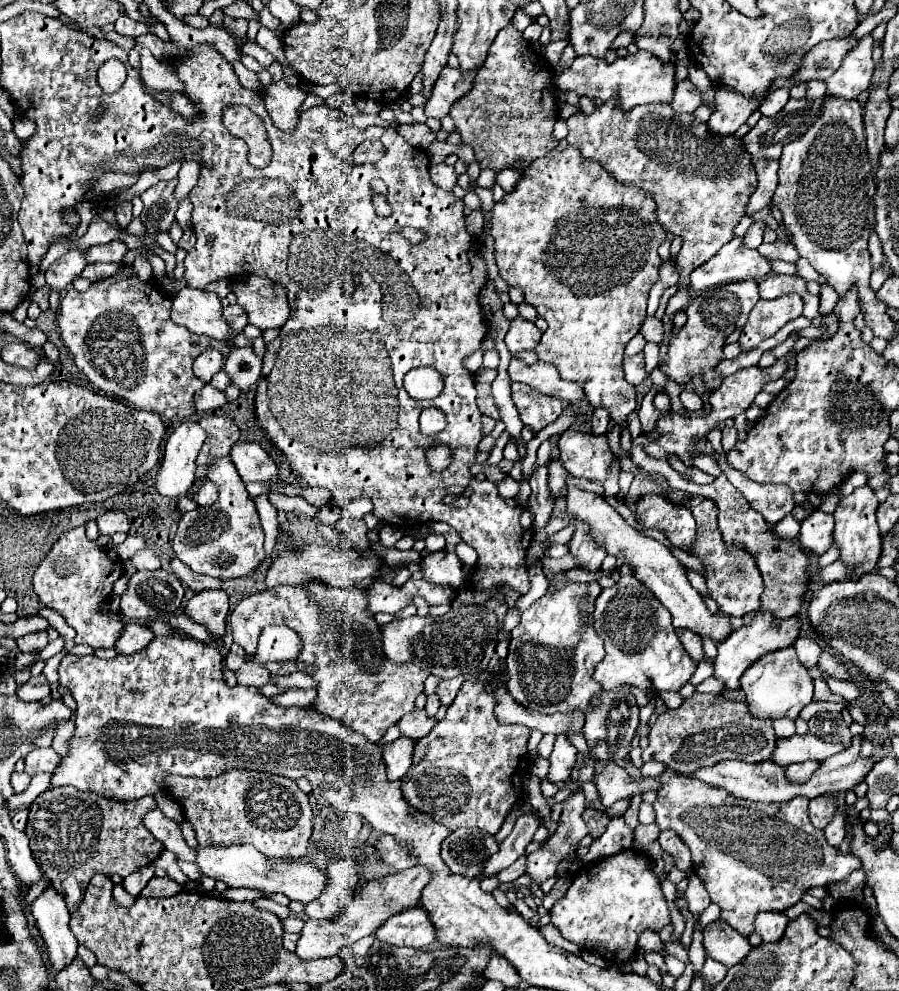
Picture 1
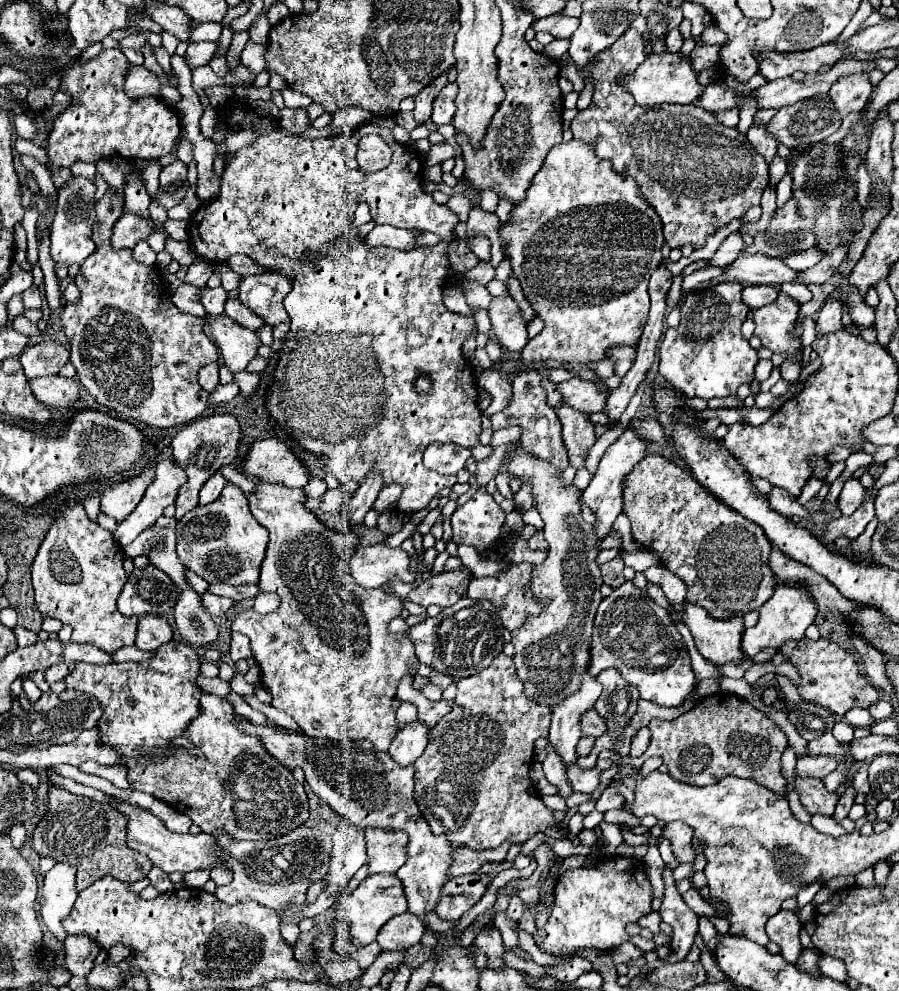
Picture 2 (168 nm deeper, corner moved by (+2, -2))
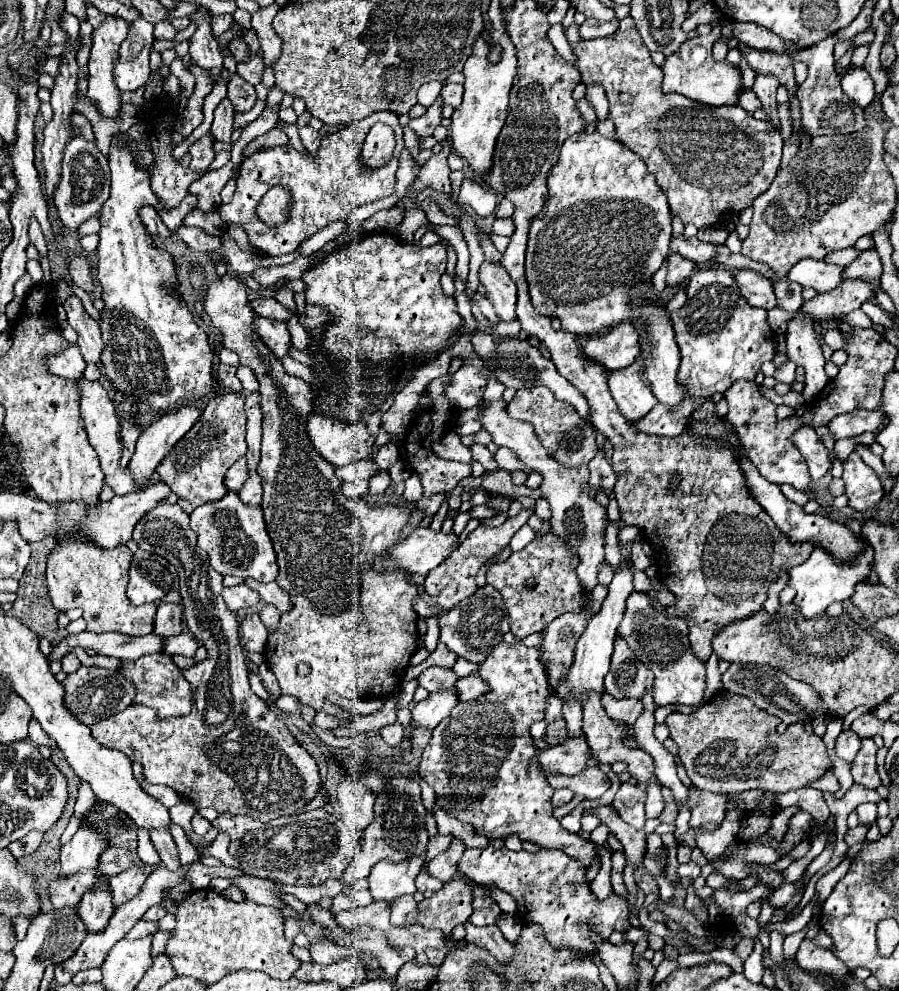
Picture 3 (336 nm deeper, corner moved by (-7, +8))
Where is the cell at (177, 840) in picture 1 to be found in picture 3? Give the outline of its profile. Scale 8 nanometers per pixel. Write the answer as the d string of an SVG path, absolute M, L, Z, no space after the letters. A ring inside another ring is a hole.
M32 718L29 722L28 736L34 744L39 746L48 746L50 748L56 746L55 741L53 741L53 739L51 739L45 731L43 731L38 721L34 718Z

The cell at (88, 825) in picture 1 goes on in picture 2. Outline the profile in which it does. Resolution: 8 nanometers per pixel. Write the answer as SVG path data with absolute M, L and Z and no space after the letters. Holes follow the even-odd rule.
M50 787L46 799L46 813L34 827L30 847L40 857L52 857L56 863L68 863L76 867L76 891L86 889L96 879L104 875L112 875L122 883L132 883L144 879L150 871L152 863L144 853L134 851L126 843L126 825L128 817L116 811L106 803L94 803L88 797L80 797L68 791L56 791L58 787Z

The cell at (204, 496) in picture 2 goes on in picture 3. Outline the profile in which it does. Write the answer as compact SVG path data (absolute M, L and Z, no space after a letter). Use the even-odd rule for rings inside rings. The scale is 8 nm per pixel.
M241 457L237 459L237 463L231 465L231 469L227 471L225 475L225 485L231 489L231 491L239 491L243 487L243 483L247 481L249 477L249 469L247 469L247 457Z

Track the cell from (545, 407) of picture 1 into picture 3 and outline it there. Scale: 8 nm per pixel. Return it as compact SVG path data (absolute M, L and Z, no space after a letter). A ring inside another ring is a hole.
M531 387L531 389L519 389L513 397L513 401L507 405L507 411L513 419L527 421L533 425L535 435L539 437L541 445L547 449L549 457L553 457L557 463L573 469L587 465L595 453L597 453L597 431L589 421L583 421L573 405L559 401L553 397L553 393L547 387Z

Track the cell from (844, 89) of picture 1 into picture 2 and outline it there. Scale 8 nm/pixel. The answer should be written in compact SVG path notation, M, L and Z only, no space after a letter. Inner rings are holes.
M854 73L854 75L844 75L838 81L832 83L830 87L830 99L838 113L844 117L850 111L862 111L868 103L868 97L872 93L872 85L868 81L868 73Z

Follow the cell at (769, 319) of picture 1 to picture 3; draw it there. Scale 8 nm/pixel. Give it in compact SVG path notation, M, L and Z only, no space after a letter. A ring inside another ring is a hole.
M801 311L789 321L787 327L787 357L805 369L805 403L813 403L817 395L827 385L829 377L825 375L825 359L821 353L821 345L813 327L813 321L803 317Z

